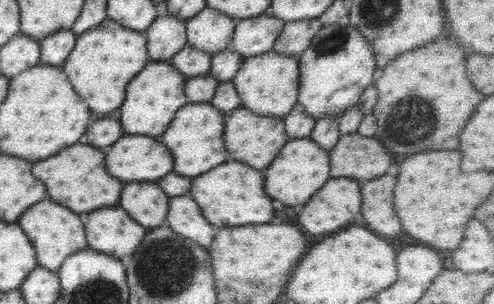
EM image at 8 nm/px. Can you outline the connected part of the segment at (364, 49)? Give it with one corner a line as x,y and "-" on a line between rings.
348,19
322,26
297,59
300,70
298,103
303,112
314,119
340,116
349,107
358,106
363,91
374,84
377,75
371,43
350,25

